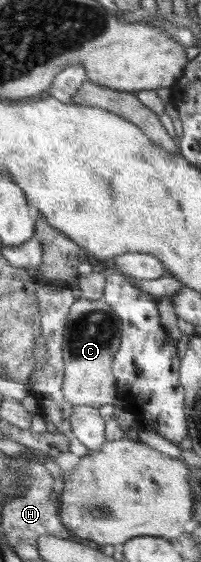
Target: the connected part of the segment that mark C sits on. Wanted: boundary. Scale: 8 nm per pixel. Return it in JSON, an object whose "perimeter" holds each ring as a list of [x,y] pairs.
{"perimeter":[[[82,296],[69,308],[65,329],[63,330],[63,397],[74,407],[86,405],[101,407],[112,403],[116,396],[114,376],[110,370],[112,358],[116,358],[120,336],[120,320],[112,307],[103,299],[90,300]]]}

